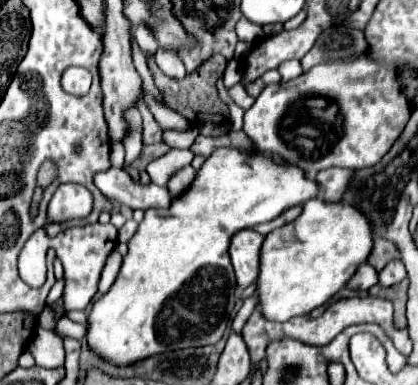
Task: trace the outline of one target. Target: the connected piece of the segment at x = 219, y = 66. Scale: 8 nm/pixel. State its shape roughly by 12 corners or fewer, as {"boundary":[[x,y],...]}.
{"boundary":[[209,57],[183,81],[157,69],[155,85],[165,103],[187,121],[229,121],[217,81],[227,59]]}

